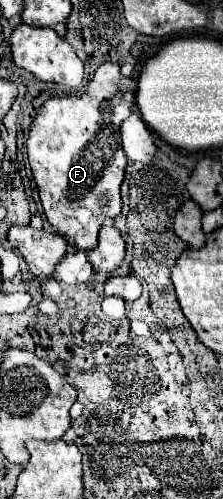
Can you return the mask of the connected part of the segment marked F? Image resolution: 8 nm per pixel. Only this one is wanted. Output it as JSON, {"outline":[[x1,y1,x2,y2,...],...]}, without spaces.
{"outline":[[106,62,98,66,84,94,46,100,30,124,26,148,44,214,64,238,74,240,76,250,96,248,104,220,122,210,120,184,128,158,120,144,120,124,134,110,134,92,134,80,124,78,120,66]]}

